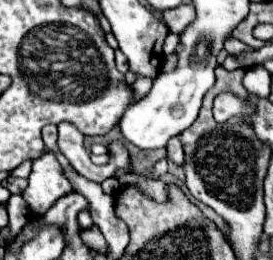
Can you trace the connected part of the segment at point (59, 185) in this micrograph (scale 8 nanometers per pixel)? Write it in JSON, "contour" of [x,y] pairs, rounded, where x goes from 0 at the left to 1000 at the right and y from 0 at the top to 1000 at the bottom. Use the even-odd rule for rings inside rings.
{"contour":[[[190,585],[154,592],[117,631],[117,662],[103,677],[103,723],[81,738],[81,762],[110,792],[110,846],[147,846],[147,831],[234,746],[264,738],[249,685],[227,662],[205,600]]]}

